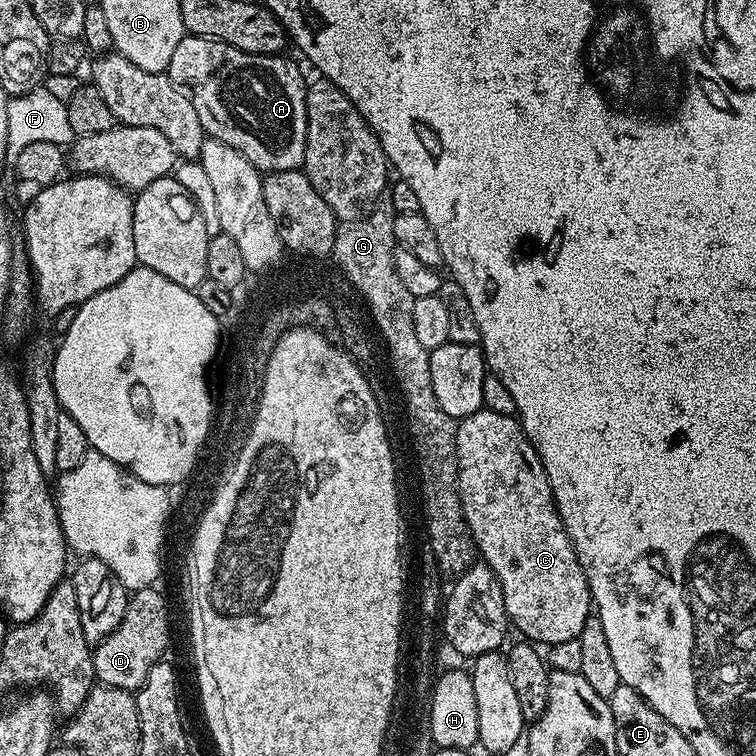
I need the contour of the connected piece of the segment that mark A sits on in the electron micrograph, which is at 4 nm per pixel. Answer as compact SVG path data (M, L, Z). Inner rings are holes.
M186 34L174 49L174 58L170 58L166 74L173 84L183 86L192 97L194 110L198 110L198 118L211 139L220 140L226 146L238 150L242 158L249 160L261 174L267 174L300 168L306 150L306 79L300 73L299 66L286 57L284 54L250 54L221 40Z

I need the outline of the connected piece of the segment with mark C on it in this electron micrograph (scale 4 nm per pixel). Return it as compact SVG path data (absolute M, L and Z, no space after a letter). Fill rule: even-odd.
M482 407L474 414L464 417L456 425L456 461L458 462L458 482L460 483L460 501L462 502L462 510L464 517L468 523L468 529L472 535L472 541L476 543L476 550L479 559L490 566L490 570L494 570L494 574L498 578L498 582L502 586L502 594L504 595L504 605L506 606L506 614L508 615L511 627L521 632L523 639L528 642L535 642L537 645L551 646L558 642L570 642L571 640L579 640L582 634L582 626L586 626L588 617L593 611L592 591L588 588L588 579L580 565L580 559L576 556L576 551L572 545L572 540L566 534L562 518L556 509L556 503L552 497L550 490L550 482L546 478L546 470L542 466L542 462L536 459L536 451L528 436L524 433L524 428L516 416L507 416L506 414L494 414L494 410Z

